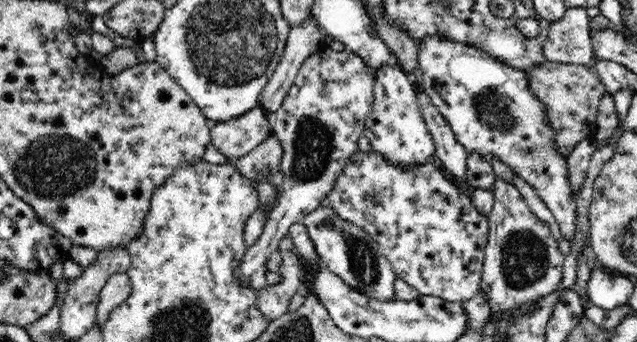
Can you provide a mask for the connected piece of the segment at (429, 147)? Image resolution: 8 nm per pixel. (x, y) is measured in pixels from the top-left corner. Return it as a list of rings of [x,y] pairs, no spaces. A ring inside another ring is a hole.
[[[383,64],[377,70],[375,80],[375,102],[365,120],[365,138],[371,142],[373,152],[385,156],[395,166],[403,166],[405,170],[427,164],[429,158],[435,158],[437,146],[421,114],[413,78],[395,64]]]

